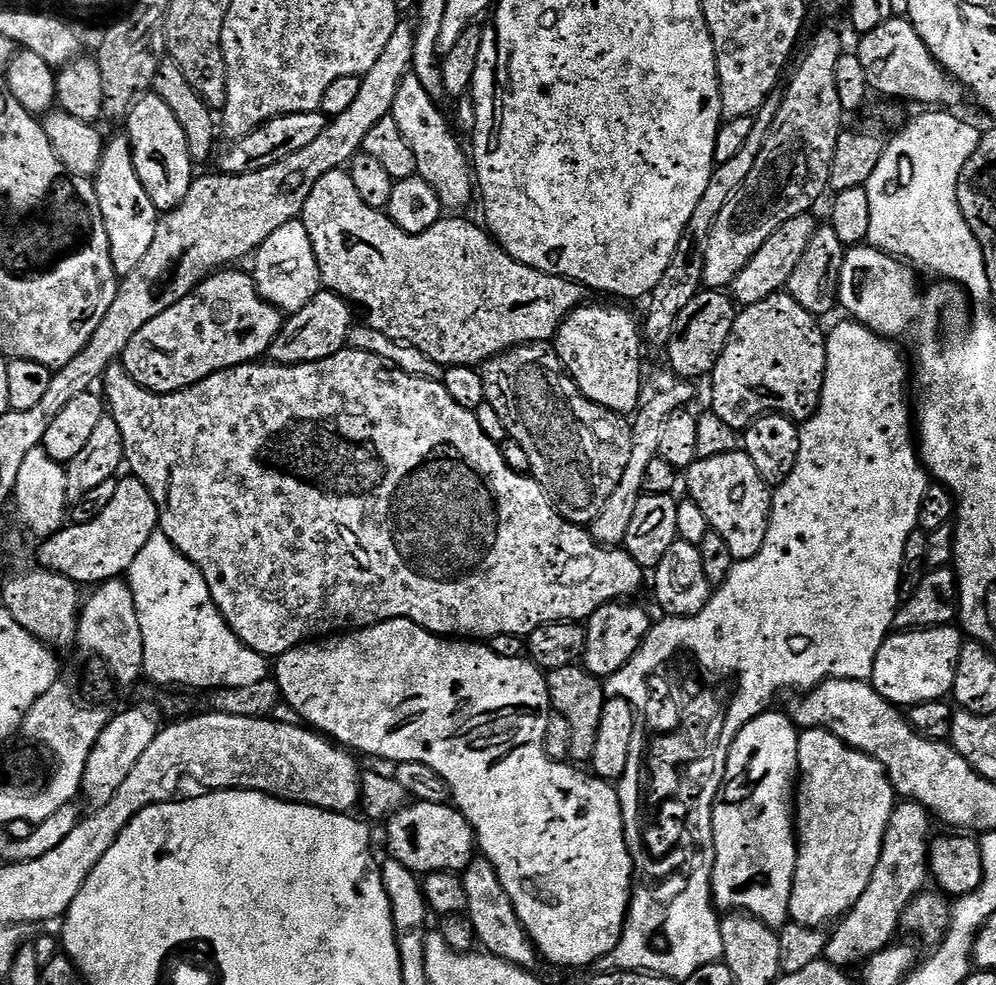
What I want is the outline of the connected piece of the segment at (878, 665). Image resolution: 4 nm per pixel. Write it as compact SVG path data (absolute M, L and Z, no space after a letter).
M956 626L918 628L911 632L897 631L889 635L878 650L878 658L874 658L870 681L872 689L882 694L884 700L897 706L944 700L954 686L961 643L962 632Z

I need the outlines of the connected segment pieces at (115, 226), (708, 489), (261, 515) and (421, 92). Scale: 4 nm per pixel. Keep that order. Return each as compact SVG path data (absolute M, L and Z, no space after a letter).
M120 134L104 145L104 153L94 177L98 206L102 210L102 218L106 226L106 238L110 246L110 258L117 277L124 277L142 262L146 250L150 250L150 242L154 242L154 230L158 213L154 202L150 202L150 194L142 186L138 178L138 170L134 170L132 146L127 135Z
M737 450L711 456L705 460L697 458L686 469L686 475L688 475L687 495L697 504L698 509L702 510L702 514L708 520L709 529L718 533L722 542L730 546L733 561L753 560L758 550L762 550L762 542L766 542L768 519L772 517L772 492L758 474L758 470L754 470L754 462L750 462L750 458L742 450Z
M351 346L345 347L344 351L334 354L325 360L310 362L309 364L273 364L271 362L249 362L240 364L237 368L227 368L221 372L215 372L212 376L200 380L194 386L184 388L181 392L151 392L142 386L138 386L128 376L123 363L117 362L104 371L102 377L103 399L106 401L106 408L118 422L118 430L122 430L122 446L124 447L124 458L126 468L129 468L131 475L150 490L154 502L160 511L159 531L170 538L170 542L178 549L184 557L206 578L206 586L210 586L210 594L218 606L218 610L224 616L224 621L232 627L232 633L240 639L247 648L253 648L255 652L260 653L265 658L278 658L286 654L291 648L298 648L305 642L315 641L317 638L327 638L333 634L343 634L349 630L357 628L369 628L375 624L381 624L387 620L409 620L418 626L422 626L428 632L435 632L437 636L445 638L475 638L477 641L484 642L494 636L519 636L528 637L538 626L547 624L558 624L561 622L584 622L589 616L602 607L603 604L623 601L625 598L632 598L640 588L646 576L645 569L634 562L627 552L619 547L605 548L604 545L596 543L592 539L592 533L587 527L571 524L569 520L561 518L556 507L552 505L548 495L544 492L544 487L533 480L531 475L515 472L503 460L500 453L500 445L496 444L486 434L482 434L482 426L478 426L478 418L474 412L458 406L454 398L446 390L446 386L440 380L427 380L425 376L413 376L410 372L404 372L398 366L393 366L385 361L383 356L375 356L373 352L362 352L359 348Z
M409 74L398 86L391 116L394 122L398 122L398 130L402 130L406 146L410 146L410 151L414 153L416 175L431 186L434 194L438 194L441 209L464 208L471 202L472 196L474 200L474 172L465 149L464 152L460 149L447 118L436 104L437 101L426 94L426 88L418 82L415 74Z

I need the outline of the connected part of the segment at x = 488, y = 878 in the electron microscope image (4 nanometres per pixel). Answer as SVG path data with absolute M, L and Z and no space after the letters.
M473 858L464 867L462 879L466 890L466 918L472 924L479 947L485 953L502 958L506 962L516 964L520 968L535 969L538 953L528 932L516 916L506 884L500 881L501 873L495 864L487 858Z

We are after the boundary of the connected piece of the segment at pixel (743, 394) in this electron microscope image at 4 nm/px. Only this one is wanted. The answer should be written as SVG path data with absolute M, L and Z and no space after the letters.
M787 294L767 296L762 302L747 305L737 315L730 338L710 373L712 380L712 404L710 410L726 426L743 430L760 416L775 414L788 416L791 420L809 420L820 405L826 370L825 333L816 329L817 317L811 316L794 298Z

